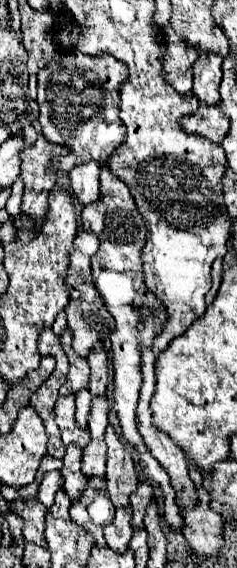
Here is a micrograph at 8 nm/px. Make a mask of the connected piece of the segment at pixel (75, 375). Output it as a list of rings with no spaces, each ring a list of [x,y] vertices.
[[[65,330],[61,334],[61,346],[63,346],[63,350],[65,350],[67,358],[69,358],[69,374],[67,374],[67,380],[61,386],[59,394],[61,396],[77,394],[89,382],[89,366],[87,366],[87,360],[85,358],[79,358],[75,354],[75,350],[71,348],[71,332],[69,330]]]

